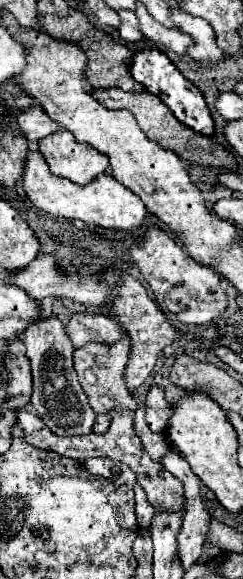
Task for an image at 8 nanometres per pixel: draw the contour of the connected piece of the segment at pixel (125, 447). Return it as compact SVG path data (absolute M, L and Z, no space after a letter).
M121 338L115 344L101 344L101 342L87 342L83 348L75 350L75 368L79 374L79 382L85 390L85 394L89 396L89 404L95 413L109 413L112 416L111 424L105 434L99 435L95 433L75 436L75 438L59 438L55 436L38 416L25 411L17 412L17 424L25 430L25 440L41 450L51 450L57 452L61 456L67 456L81 463L88 458L113 458L119 460L123 464L127 464L141 486L147 494L147 500L159 508L159 504L163 504L163 508L179 508L183 510L185 504L185 496L183 496L183 484L165 470L163 464L153 462L149 454L145 454L143 444L139 440L139 436L135 434L135 426L133 426L133 414L137 410L137 402L133 400L133 396L127 392L127 386L123 382L123 368L127 364L129 358L129 346L131 340L129 338Z

